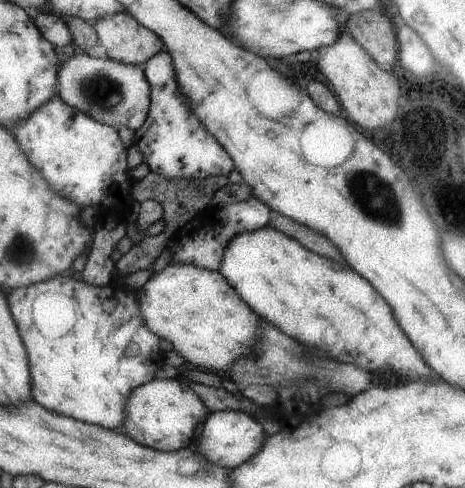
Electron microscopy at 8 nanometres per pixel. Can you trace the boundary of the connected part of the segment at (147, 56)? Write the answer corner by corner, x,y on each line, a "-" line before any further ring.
126,11
106,17
94,26
100,44
106,47
112,61
126,65
146,63
165,49
164,42
156,33

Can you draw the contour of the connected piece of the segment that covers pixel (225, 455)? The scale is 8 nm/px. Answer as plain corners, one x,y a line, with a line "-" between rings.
227,409
210,412
210,416
200,426
199,433
191,444
209,464
234,469
253,458
264,447
266,438
268,438
268,434
264,432
261,425
250,413

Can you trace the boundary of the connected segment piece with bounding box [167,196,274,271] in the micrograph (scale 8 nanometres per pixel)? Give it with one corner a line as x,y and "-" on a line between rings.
253,196
242,203
232,204
218,210
208,206
194,221
181,227
167,246
173,258
172,263
185,263
197,268
218,271
229,241
243,231
254,231
266,227
273,219
274,212
264,202

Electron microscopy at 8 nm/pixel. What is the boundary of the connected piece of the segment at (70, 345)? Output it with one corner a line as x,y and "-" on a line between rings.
66,274
12,292
9,300
21,336
30,348
30,362
34,364
34,398
40,404
60,414
123,430
122,422
126,424
126,402
130,394
142,384
152,381
160,360
164,358
157,334
146,326
136,292
124,288
119,290
115,282
108,287
90,285
83,279

